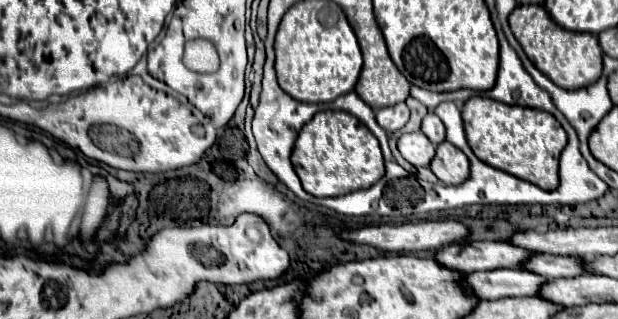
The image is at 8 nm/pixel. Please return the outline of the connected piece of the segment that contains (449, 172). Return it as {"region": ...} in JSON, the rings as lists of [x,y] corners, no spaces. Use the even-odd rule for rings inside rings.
{"region":[[[449,142],[437,146],[437,154],[429,164],[429,168],[443,184],[461,184],[469,176],[467,156]]]}

